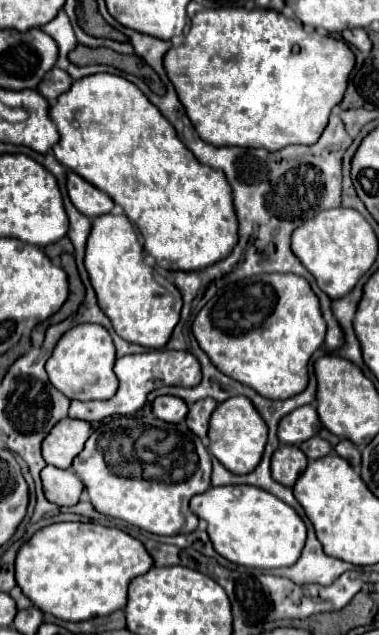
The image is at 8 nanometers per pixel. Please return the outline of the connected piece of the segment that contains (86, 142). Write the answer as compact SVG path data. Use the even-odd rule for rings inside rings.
M112 73L86 75L58 97L50 107L50 119L60 133L60 141L52 147L58 163L90 181L124 209L126 217L144 237L144 251L152 255L160 267L168 271L192 271L208 267L228 255L238 237L238 227L226 177L198 163L182 141L176 139L174 127L170 127L134 83Z

